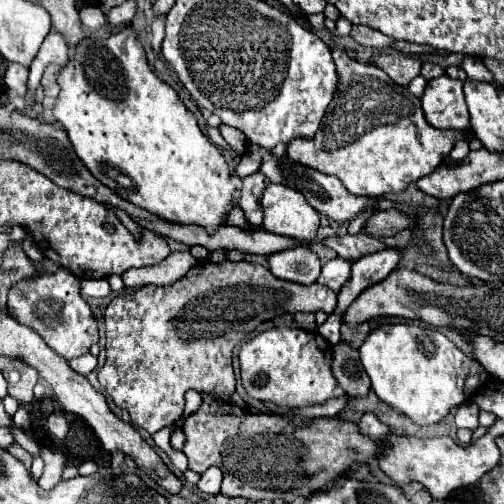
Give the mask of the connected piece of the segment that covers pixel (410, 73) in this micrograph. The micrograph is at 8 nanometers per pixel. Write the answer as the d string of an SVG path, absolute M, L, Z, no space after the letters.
M373 55L371 61L375 67L383 69L391 81L407 87L421 71L423 61L415 59L415 57L405 57L405 55Z

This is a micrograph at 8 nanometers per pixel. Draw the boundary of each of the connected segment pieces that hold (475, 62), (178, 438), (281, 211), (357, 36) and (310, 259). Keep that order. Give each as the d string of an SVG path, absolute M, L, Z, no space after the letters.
M465 57L463 63L461 63L461 67L467 71L467 77L473 79L473 81L491 81L491 83L495 81L493 73L477 57Z
M181 417L181 419L177 419L173 425L175 425L175 431L173 431L173 435L171 435L171 445L177 449L177 451L181 451L183 449L183 443L185 443L185 433L183 433L183 423L185 423L185 419Z
M271 183L263 193L261 205L265 211L265 231L293 237L303 245L309 245L317 239L319 213L305 201L299 191Z
M353 25L351 27L351 37L359 43L359 45L365 45L365 47L375 47L375 49L385 49L387 45L393 43L391 37L371 29L371 27L365 27L365 25Z
M291 247L281 253L267 255L271 273L285 281L295 281L303 285L311 285L317 281L321 273L319 257L309 247Z

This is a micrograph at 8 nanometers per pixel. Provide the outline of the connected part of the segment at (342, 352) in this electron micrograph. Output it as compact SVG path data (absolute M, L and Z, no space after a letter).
M339 343L333 347L333 361L331 369L339 387L345 389L349 397L365 397L369 393L369 379L363 371L359 349L351 347L349 343Z

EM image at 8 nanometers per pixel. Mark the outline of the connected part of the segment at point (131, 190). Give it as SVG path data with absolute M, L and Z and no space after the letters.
M125 27L117 33L113 33L109 39L95 39L95 37L87 37L83 43L79 43L75 49L73 49L73 59L69 61L69 65L65 65L59 73L59 87L61 87L61 93L57 97L57 103L55 103L55 109L53 109L53 115L57 117L57 121L63 125L63 129L67 131L71 143L73 143L73 149L75 153L79 155L79 159L87 165L87 169L91 171L91 175L95 175L101 183L105 183L109 189L113 189L121 199L137 205L137 207L143 207L155 215L159 215L163 221L171 221L171 223L181 223L181 225L201 225L207 233L215 233L217 227L223 223L225 225L225 219L229 215L229 211L233 209L233 199L235 199L235 185L231 183L231 173L229 173L229 165L227 165L227 159L225 155L221 153L219 147L215 147L207 135L203 135L203 131L199 129L193 113L181 103L181 99L177 97L175 89L169 87L167 83L163 83L147 65L147 57L145 57L145 51L141 47L141 43L137 41L137 35Z

